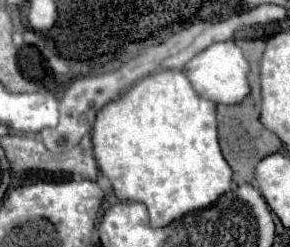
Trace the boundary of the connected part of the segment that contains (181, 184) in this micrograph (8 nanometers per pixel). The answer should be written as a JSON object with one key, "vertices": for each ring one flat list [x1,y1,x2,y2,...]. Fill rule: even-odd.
{"vertices":[[180,70,150,74,136,82,120,98,108,102,96,116,92,144,98,168,112,182,116,198,146,204,152,226,166,226,190,210,210,206,210,202,216,202,218,194,224,194,232,186,232,168,218,146,216,106,214,102,198,98]]}

